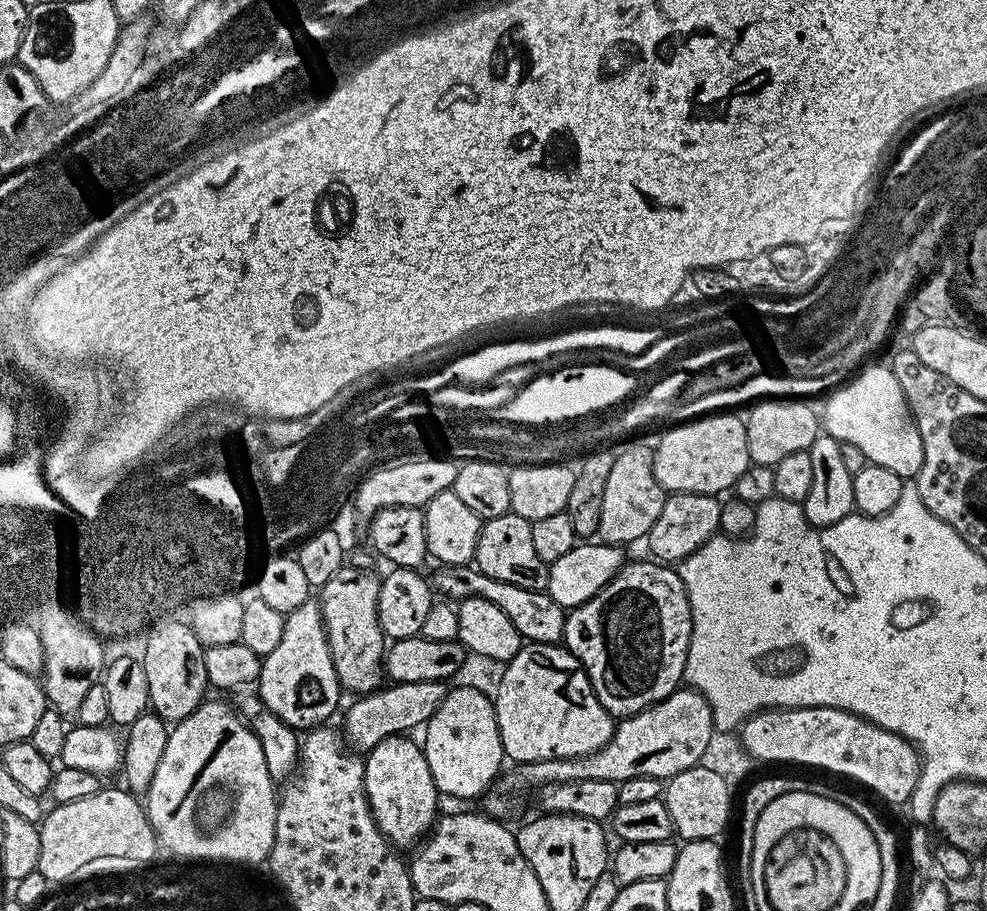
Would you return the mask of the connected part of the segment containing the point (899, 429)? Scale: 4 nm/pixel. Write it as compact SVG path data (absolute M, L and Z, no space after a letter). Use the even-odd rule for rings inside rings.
M876 364L865 372L857 371L828 397L822 407L822 428L827 435L841 444L858 446L866 454L869 465L885 467L903 478L915 478L919 474L924 461L922 434L918 434L916 420L891 367Z

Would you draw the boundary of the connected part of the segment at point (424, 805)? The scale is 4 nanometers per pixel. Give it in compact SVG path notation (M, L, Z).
M408 734L386 737L363 757L364 785L372 817L380 833L397 850L419 845L438 819L434 774L430 774L423 747L411 738Z

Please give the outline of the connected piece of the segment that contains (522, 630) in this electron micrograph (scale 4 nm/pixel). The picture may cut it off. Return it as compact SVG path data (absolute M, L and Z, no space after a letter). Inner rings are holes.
M441 565L434 576L430 578L433 589L448 596L447 599L459 602L466 597L484 597L494 602L500 610L514 623L520 636L529 643L553 644L563 639L565 626L565 609L553 600L546 592L523 590L520 586L499 582L498 579L486 577L480 570L471 565L447 566Z

